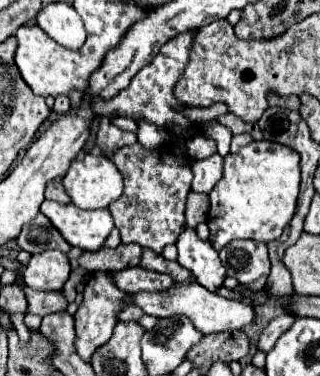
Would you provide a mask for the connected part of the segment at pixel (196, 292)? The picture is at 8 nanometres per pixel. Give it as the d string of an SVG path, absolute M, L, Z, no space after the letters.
M174 285L160 293L136 293L132 297L134 305L142 307L146 315L156 317L170 317L170 315L188 315L196 329L200 329L204 335L216 333L216 331L234 331L244 329L246 325L252 325L256 321L254 307L246 305L242 301L232 301L226 297L220 297L200 285Z

